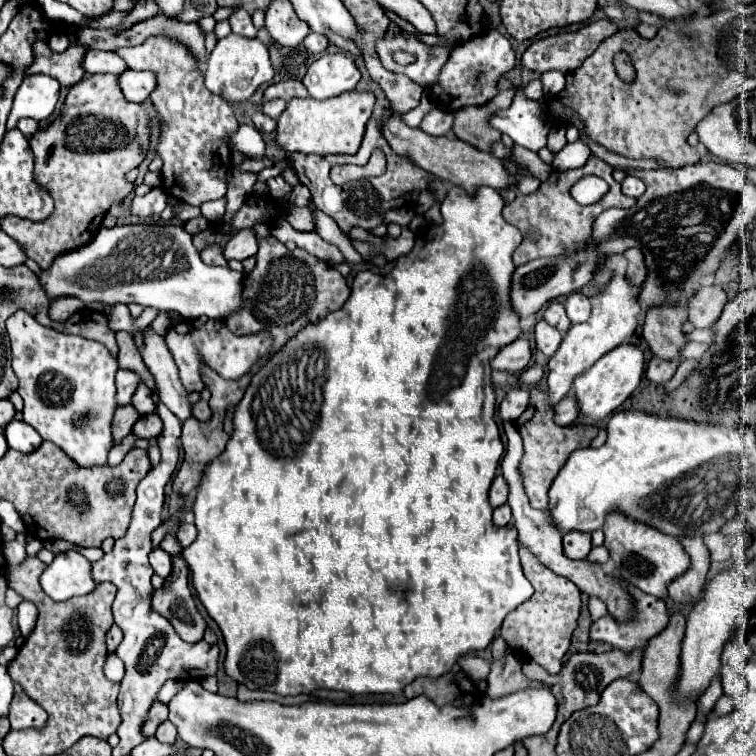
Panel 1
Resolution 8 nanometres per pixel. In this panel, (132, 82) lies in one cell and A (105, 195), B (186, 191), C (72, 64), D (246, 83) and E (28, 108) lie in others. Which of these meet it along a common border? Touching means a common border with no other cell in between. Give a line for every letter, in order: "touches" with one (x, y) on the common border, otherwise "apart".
A: touches (123, 93)
B: touches (150, 71)
C: apart
D: apart
E: apart

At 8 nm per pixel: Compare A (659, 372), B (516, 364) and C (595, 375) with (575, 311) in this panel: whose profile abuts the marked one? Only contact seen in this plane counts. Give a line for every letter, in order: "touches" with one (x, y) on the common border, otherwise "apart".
A: apart
B: apart
C: apart

